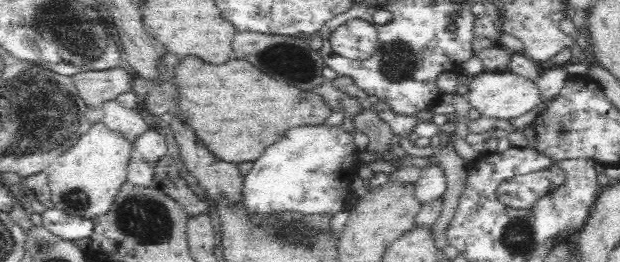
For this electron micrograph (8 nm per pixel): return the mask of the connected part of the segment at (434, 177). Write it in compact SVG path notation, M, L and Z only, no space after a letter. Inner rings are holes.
M426 166L416 182L411 184L414 203L422 207L435 200L438 200L444 190L447 189L447 182L443 170L437 166Z

